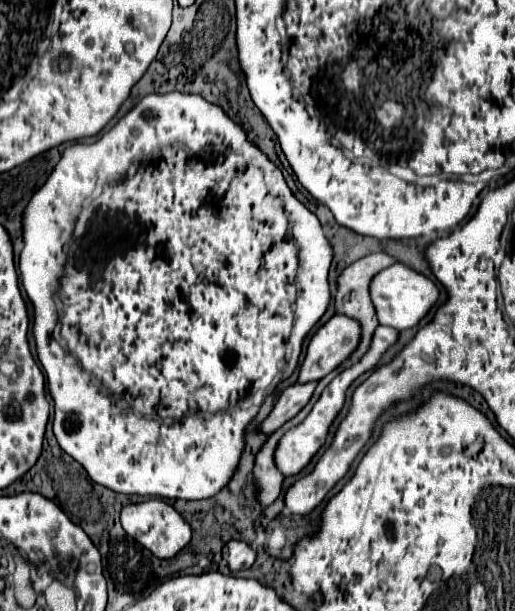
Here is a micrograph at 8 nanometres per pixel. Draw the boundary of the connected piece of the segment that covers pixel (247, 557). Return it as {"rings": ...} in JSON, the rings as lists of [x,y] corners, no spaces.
{"rings":[[[229,541],[225,547],[223,547],[223,559],[227,561],[229,569],[231,571],[239,571],[239,569],[249,569],[255,561],[255,553],[253,549],[243,543],[243,541]]]}

